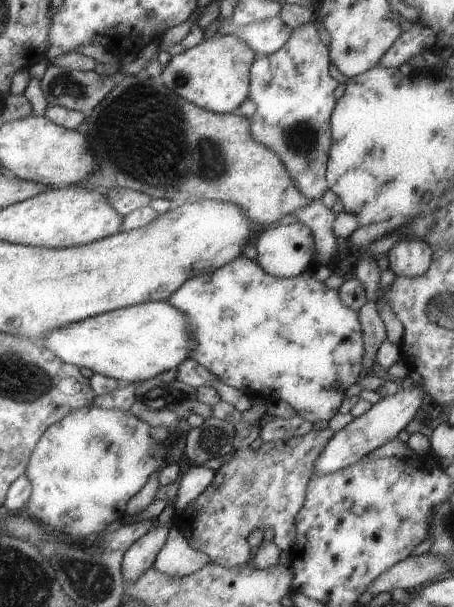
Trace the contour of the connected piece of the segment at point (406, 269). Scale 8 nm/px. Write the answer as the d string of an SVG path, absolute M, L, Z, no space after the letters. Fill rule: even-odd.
M399 238L389 250L387 258L390 269L396 275L415 278L429 270L429 265L433 262L433 249L419 238Z

